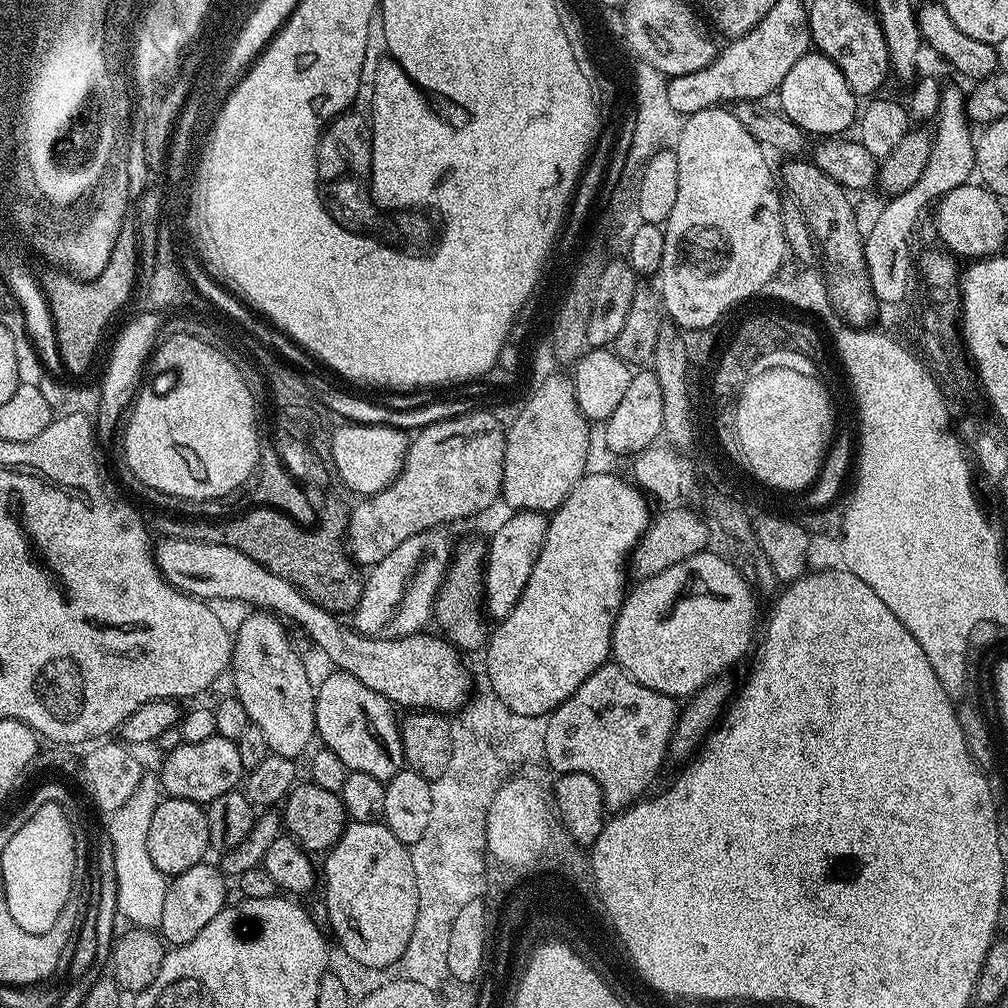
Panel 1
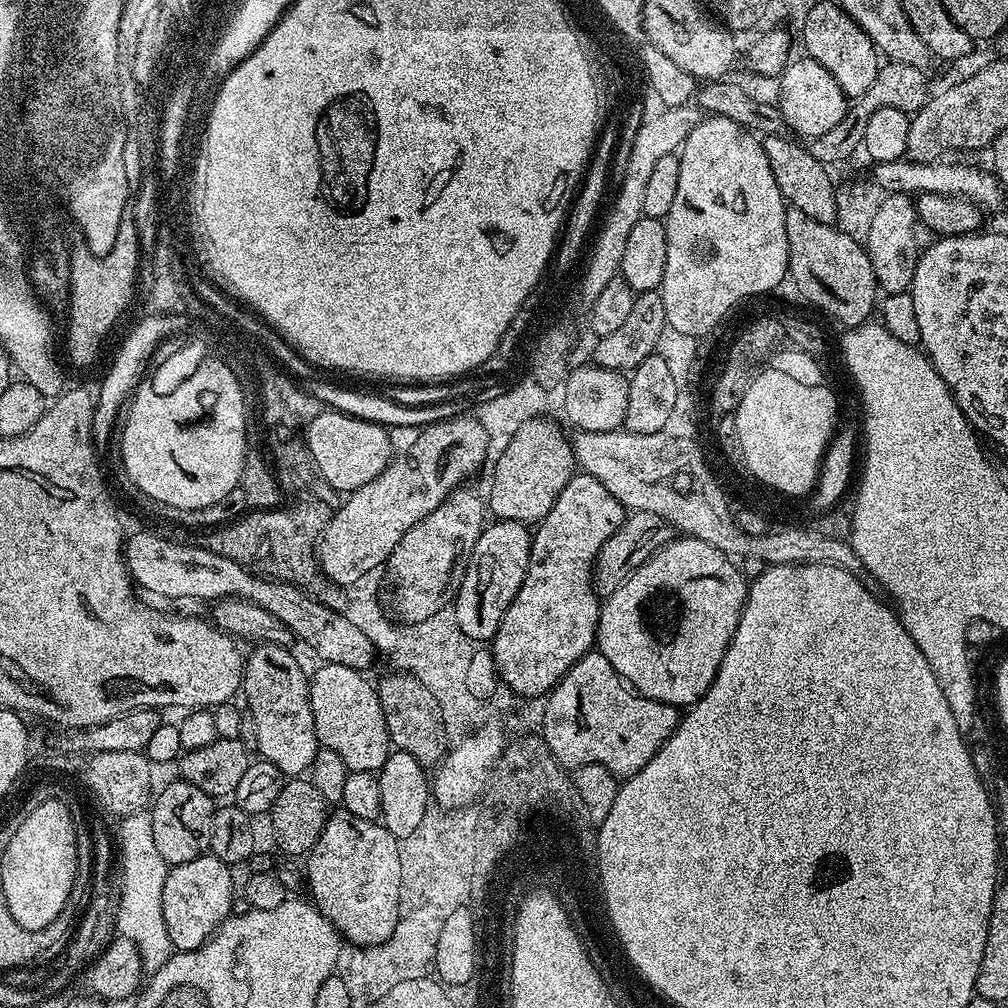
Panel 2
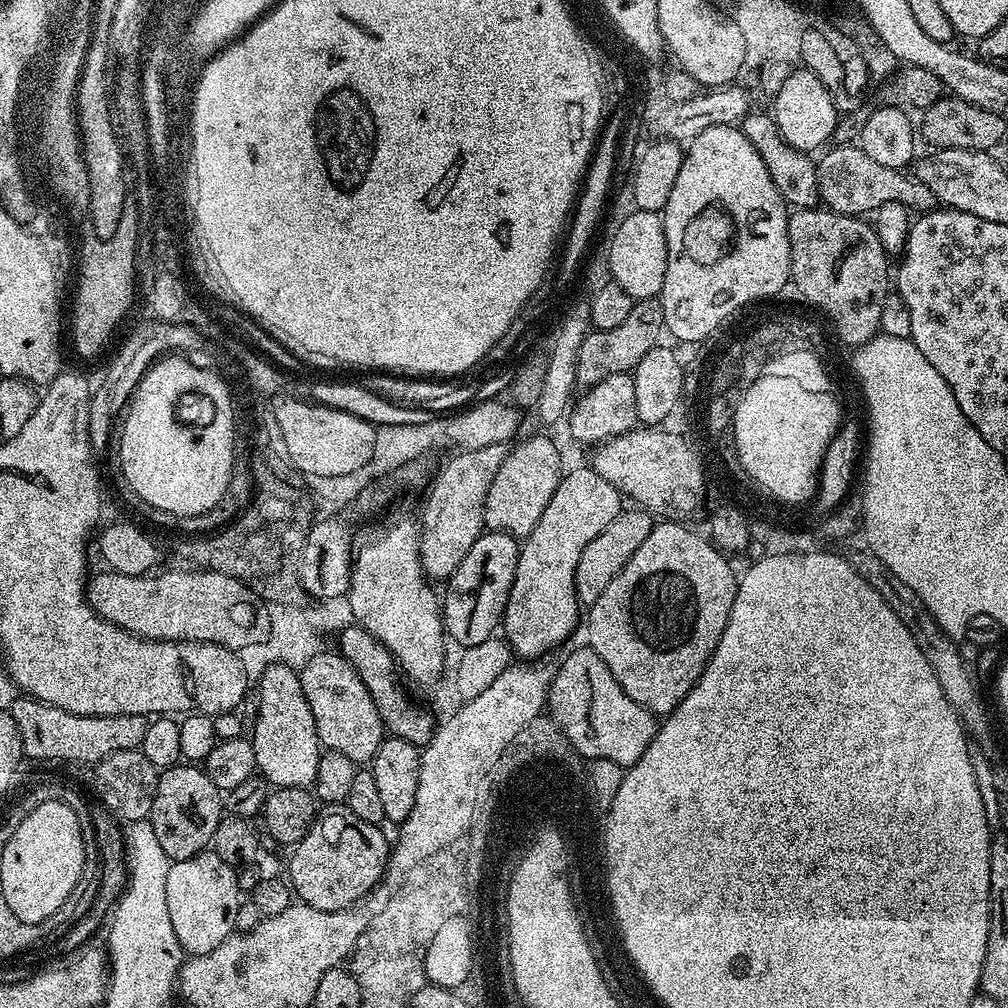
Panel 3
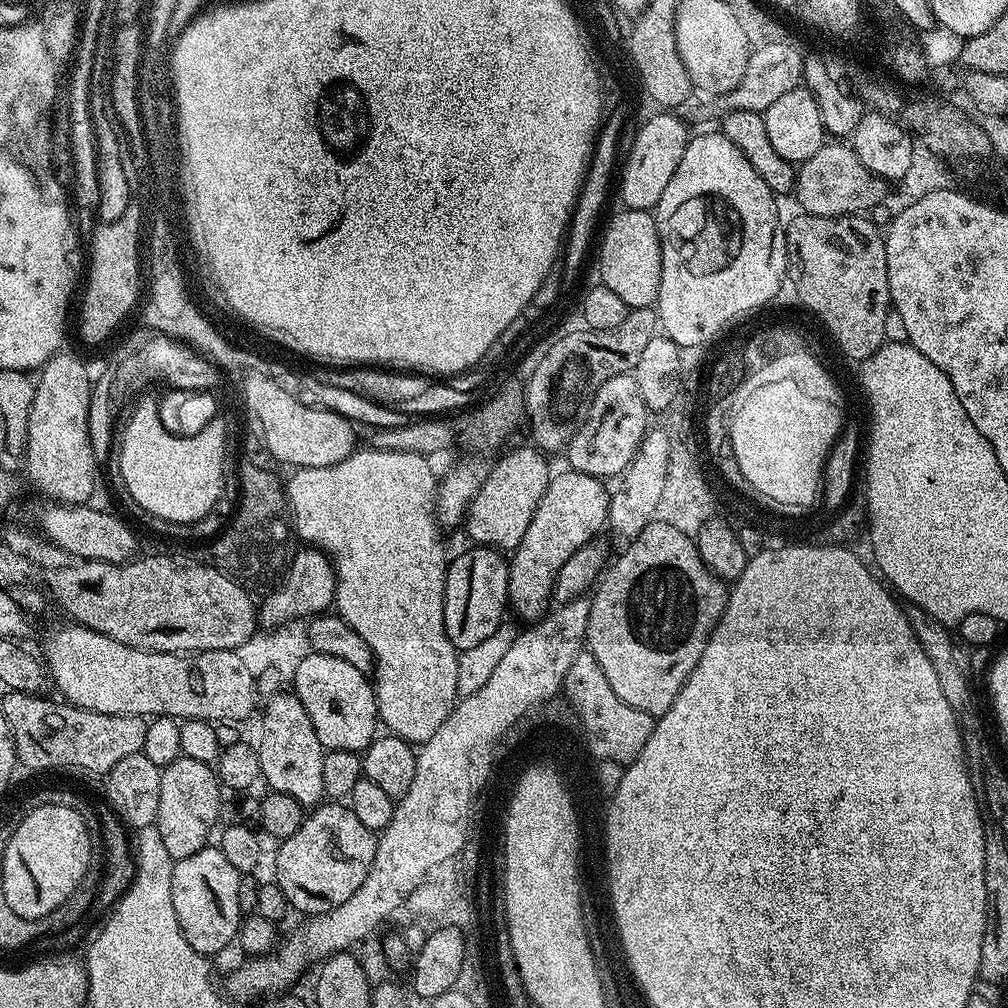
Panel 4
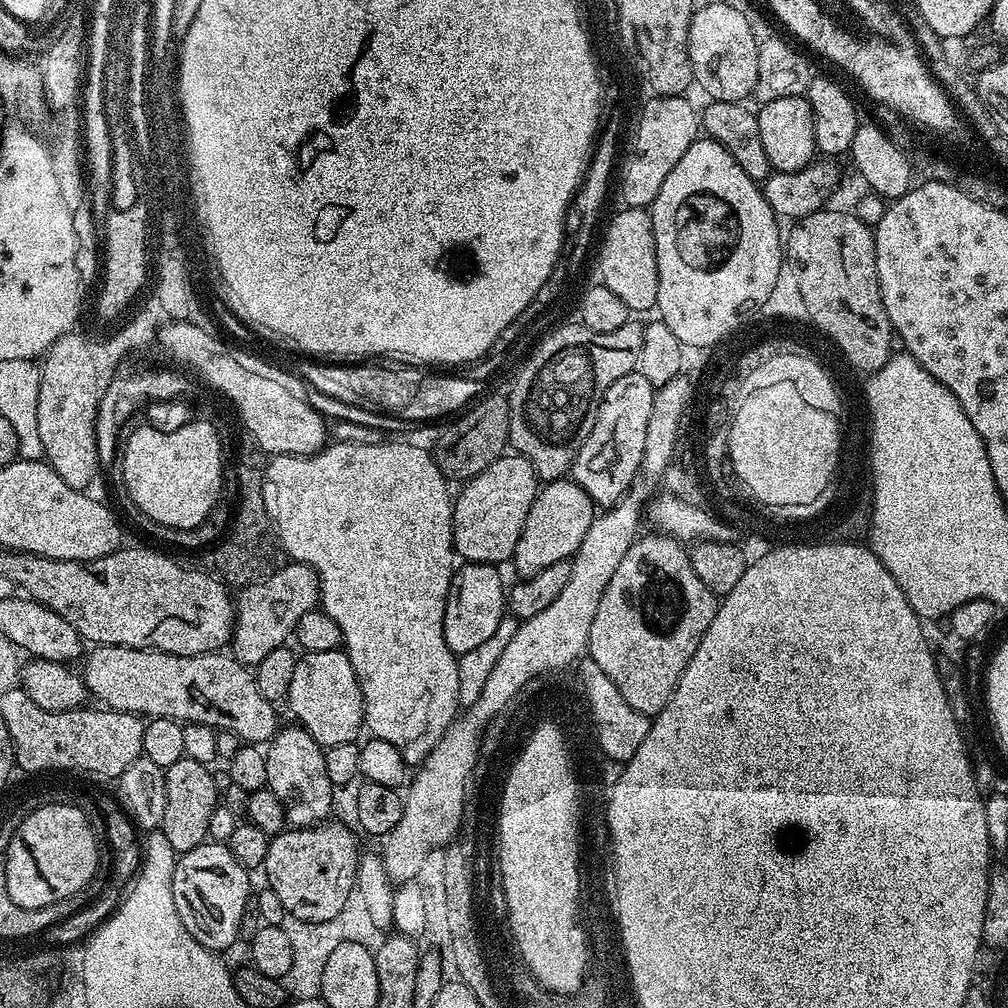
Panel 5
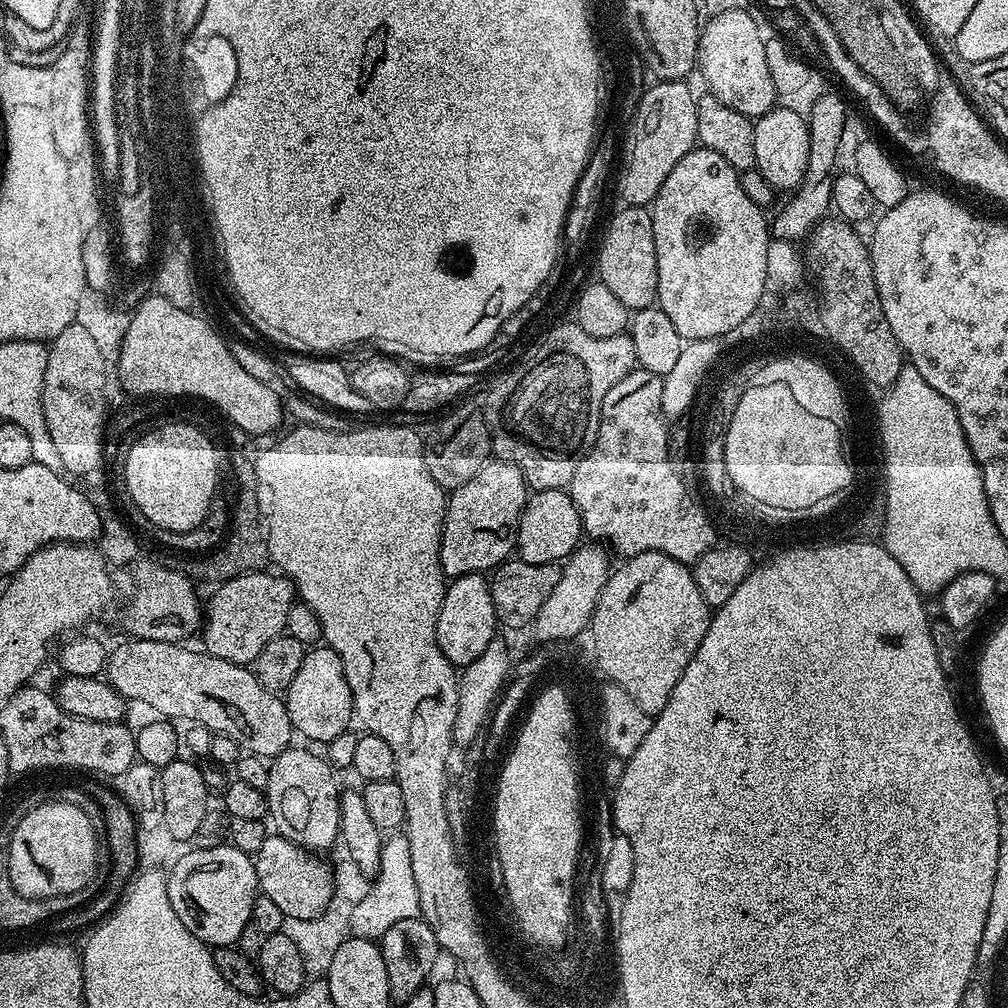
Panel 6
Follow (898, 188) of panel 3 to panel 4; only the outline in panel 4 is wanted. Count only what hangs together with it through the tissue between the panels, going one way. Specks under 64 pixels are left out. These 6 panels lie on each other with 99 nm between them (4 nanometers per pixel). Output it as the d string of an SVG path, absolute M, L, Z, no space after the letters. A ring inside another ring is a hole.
M826 142L818 153L804 161L794 178L796 196L805 213L814 216L851 216L869 213L885 203L889 183L873 174L861 161L851 145Z

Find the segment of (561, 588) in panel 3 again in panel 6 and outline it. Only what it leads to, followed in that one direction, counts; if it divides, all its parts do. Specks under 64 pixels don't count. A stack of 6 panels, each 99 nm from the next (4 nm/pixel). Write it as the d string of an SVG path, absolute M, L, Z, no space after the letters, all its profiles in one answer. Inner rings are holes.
M565 489L533 491L515 533L519 559L531 564L554 564L571 556L581 543L580 512Z

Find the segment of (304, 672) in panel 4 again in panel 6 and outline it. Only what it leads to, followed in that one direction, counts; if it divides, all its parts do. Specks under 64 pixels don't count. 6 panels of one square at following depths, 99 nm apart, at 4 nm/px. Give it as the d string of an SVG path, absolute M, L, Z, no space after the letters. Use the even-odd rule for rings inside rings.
M316 646L305 651L302 666L294 674L286 693L288 717L293 729L305 736L305 741L327 742L338 738L338 734L349 731L353 723L352 695L342 670L342 658L327 646Z

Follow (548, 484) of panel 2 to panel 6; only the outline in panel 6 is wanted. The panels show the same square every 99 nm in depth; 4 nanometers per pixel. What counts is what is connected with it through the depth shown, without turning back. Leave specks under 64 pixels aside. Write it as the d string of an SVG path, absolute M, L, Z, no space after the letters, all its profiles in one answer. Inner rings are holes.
M497 459L484 464L474 478L452 490L446 500L440 539L440 565L445 577L455 578L471 572L484 574L509 559L516 546L513 529L519 525L529 495L524 472L518 470L518 466Z

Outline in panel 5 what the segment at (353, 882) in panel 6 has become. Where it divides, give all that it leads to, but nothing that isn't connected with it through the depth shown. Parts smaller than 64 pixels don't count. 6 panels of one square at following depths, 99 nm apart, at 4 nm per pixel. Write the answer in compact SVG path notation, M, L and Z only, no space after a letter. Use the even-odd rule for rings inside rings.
M349 904L334 918L323 920L321 923L310 923L285 913L280 927L290 941L292 960L290 970L281 982L287 995L298 1000L313 1000L320 996L322 971L325 970L326 961L335 947L340 946L342 942L352 941L375 953L382 948L386 935L373 925L371 917L361 904Z

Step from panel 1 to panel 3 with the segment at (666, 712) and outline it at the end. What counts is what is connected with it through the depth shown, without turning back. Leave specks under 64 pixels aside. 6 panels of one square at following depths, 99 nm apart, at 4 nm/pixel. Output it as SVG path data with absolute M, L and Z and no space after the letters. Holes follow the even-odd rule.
M587 646L574 649L561 662L560 668L558 664L552 683L548 685L546 708L555 727L562 730L568 743L571 744L571 748L577 754L588 760L609 760L615 764L621 764L625 770L636 764L638 758L642 758L642 754L646 754L646 746L650 746L658 727L657 717L638 702L634 702L634 698L630 698L630 694L626 694L626 690L622 690L622 686L616 681L614 674L610 674L606 662L602 662L602 658L598 658L596 651Z

